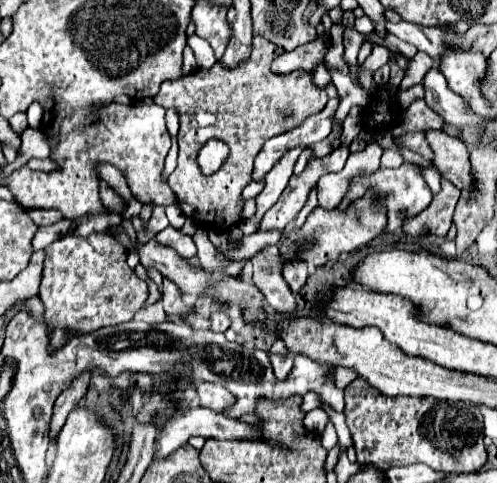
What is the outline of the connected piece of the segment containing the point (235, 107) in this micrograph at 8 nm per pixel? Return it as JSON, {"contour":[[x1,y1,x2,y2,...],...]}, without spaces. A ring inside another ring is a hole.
{"contour":[[254,36,250,60,236,70,224,70,212,66,208,70,198,68,186,78,174,82,162,82,154,102,162,108,174,108,180,116,178,132,178,166,168,178,168,186,176,196,176,204,186,218,196,222,204,230,230,230,242,220,242,190,252,180,254,158,262,150,264,142,272,136,284,134,300,126,308,116,318,114,328,96,314,84,314,76,308,70,292,70,290,74,274,74,270,62,284,50,274,46,262,36],[284,110,292,110,292,116,282,116],[218,138,230,146,230,162,206,178,198,170,198,152,202,146]]}

